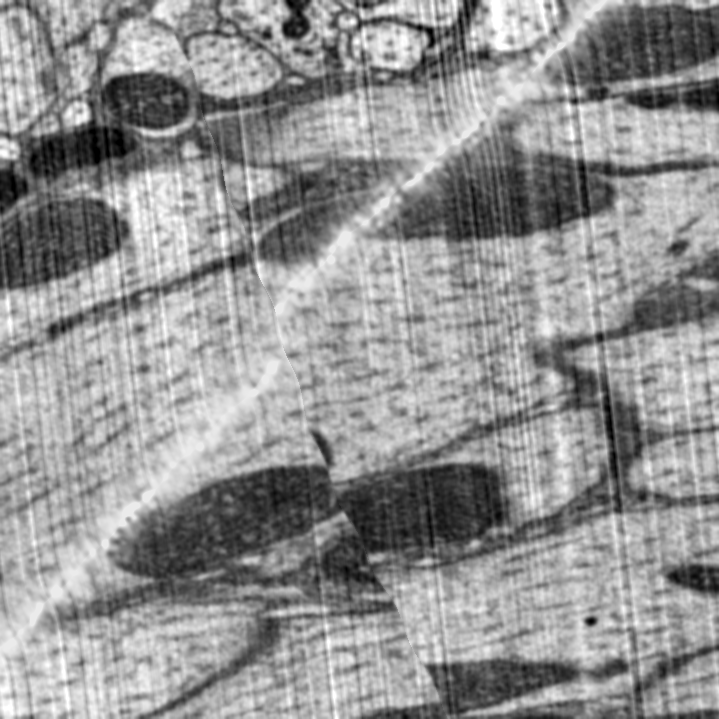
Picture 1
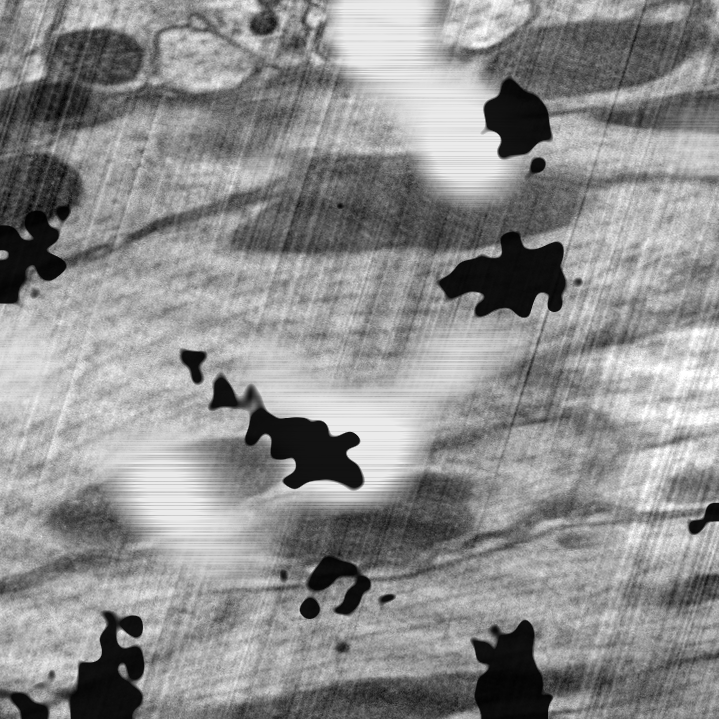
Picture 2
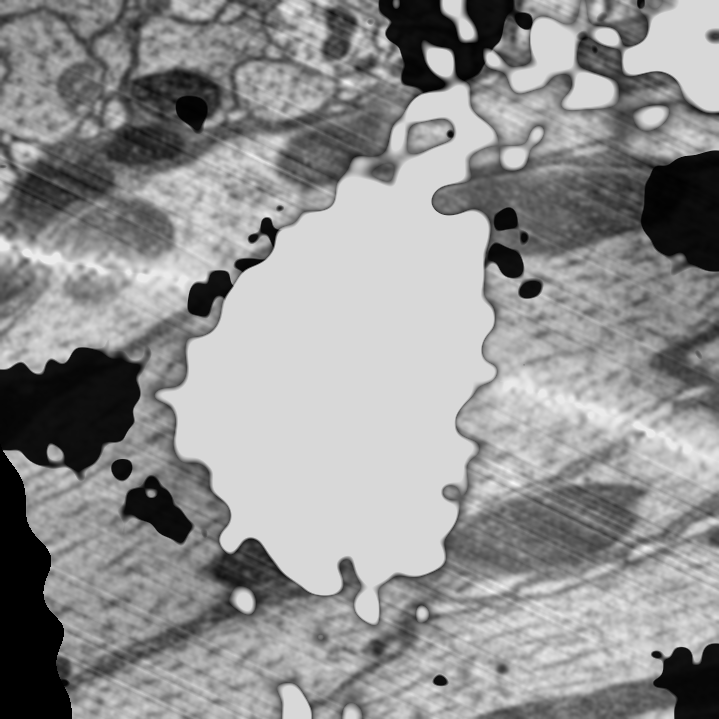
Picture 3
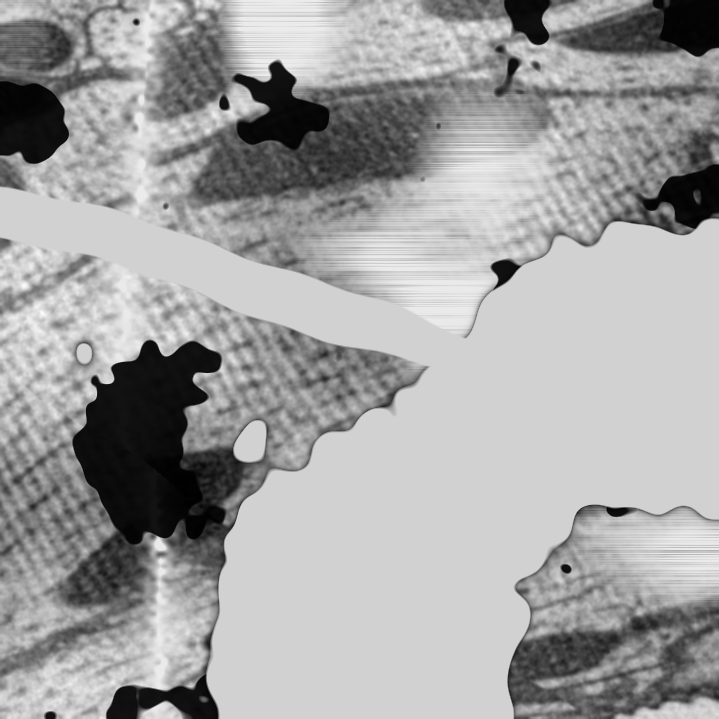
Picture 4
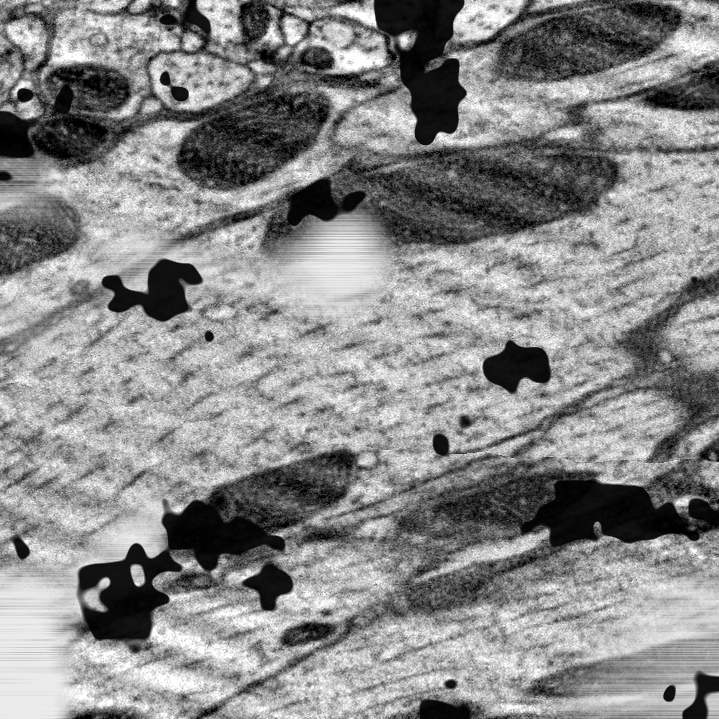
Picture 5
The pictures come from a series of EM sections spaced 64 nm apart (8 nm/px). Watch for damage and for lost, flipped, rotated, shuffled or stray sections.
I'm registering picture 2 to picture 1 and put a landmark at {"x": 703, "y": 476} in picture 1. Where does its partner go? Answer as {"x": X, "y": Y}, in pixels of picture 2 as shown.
{"x": 651, "y": 492}

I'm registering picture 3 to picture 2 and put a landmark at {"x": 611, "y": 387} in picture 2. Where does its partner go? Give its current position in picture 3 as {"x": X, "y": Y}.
{"x": 717, "y": 376}

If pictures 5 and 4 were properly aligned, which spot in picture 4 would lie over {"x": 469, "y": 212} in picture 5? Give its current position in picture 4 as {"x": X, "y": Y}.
{"x": 411, "y": 144}

